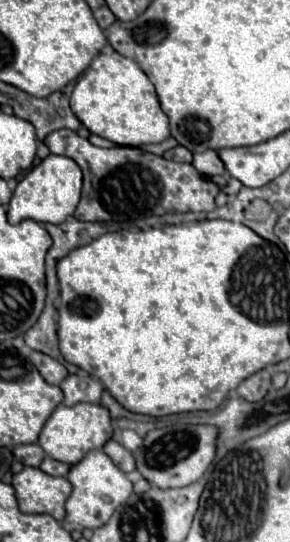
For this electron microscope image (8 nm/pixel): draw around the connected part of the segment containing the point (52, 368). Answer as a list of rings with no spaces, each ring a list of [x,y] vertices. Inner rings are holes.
[[[32,352],[30,360],[48,384],[60,384],[68,376],[68,370],[58,360],[54,360],[42,352]]]

